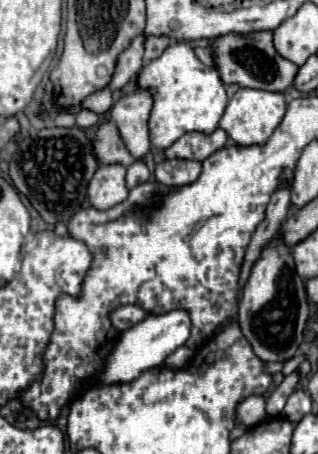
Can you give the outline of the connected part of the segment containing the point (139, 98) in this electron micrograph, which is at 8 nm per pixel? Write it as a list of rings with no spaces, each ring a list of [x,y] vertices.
[[[134,90],[132,94],[120,98],[110,110],[110,118],[116,122],[120,138],[124,140],[128,152],[136,160],[142,160],[150,152],[148,138],[150,110],[152,96],[148,90]]]

